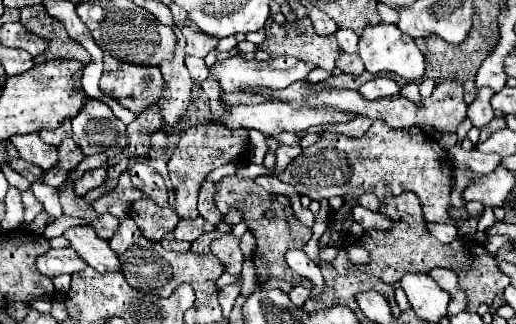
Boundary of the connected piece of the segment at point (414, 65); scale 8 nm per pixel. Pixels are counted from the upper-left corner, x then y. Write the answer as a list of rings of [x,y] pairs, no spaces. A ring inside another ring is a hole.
[[[382,22],[379,25],[369,25],[359,39],[357,55],[363,59],[365,71],[369,71],[369,73],[393,71],[393,73],[405,77],[407,81],[415,81],[415,79],[423,77],[423,73],[425,73],[423,53],[417,49],[415,41],[402,33],[396,24]],[[367,37],[369,37],[369,41],[367,41]]]

